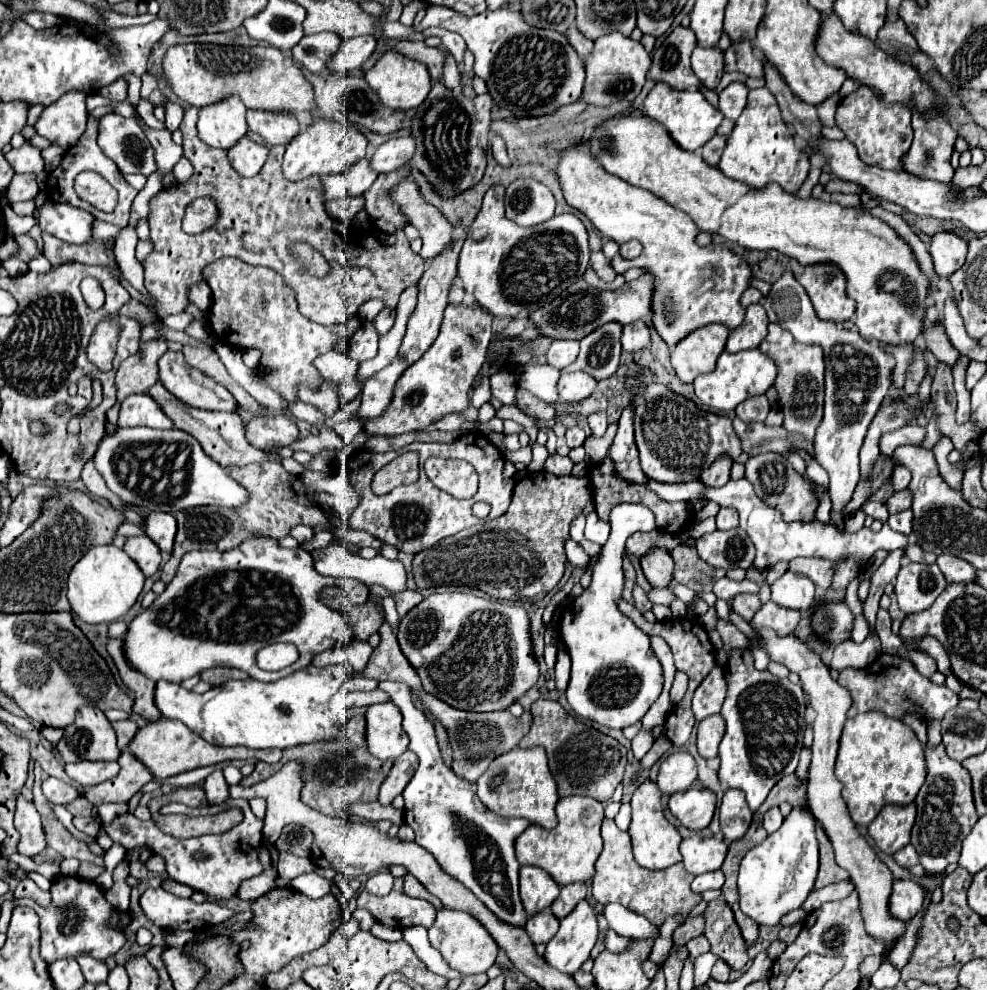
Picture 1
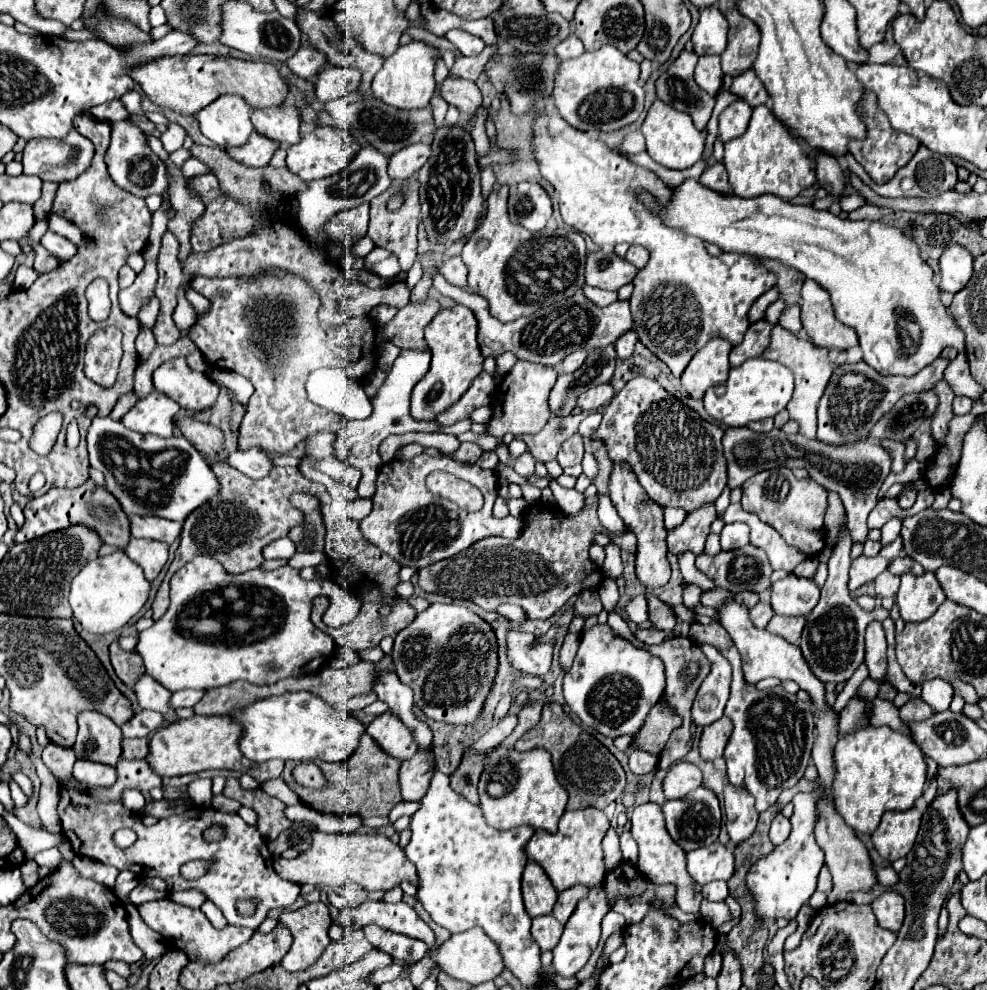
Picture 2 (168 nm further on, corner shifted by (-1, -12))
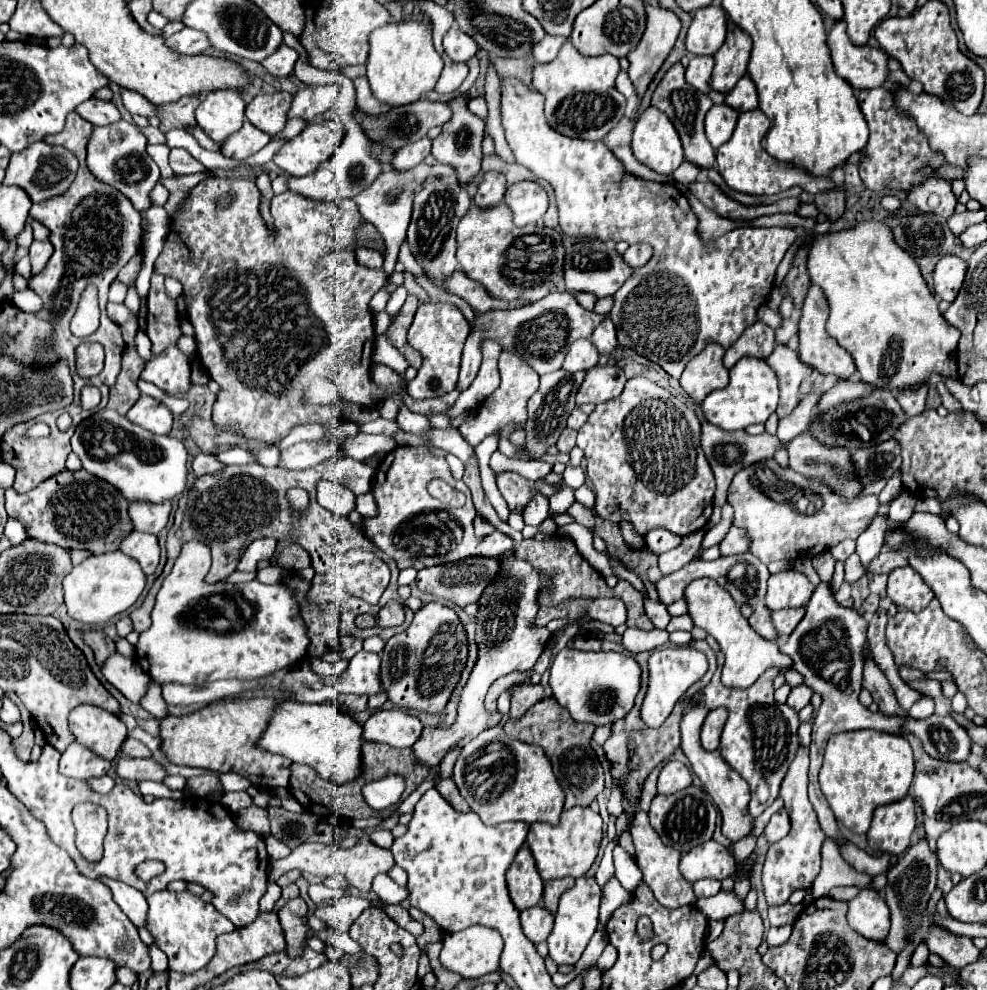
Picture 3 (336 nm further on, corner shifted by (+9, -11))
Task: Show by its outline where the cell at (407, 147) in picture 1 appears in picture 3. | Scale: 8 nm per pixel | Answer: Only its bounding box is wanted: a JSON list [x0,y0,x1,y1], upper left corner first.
[390,137,432,171]

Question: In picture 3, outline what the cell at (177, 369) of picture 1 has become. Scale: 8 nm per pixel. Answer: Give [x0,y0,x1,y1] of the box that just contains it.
[140,345,192,397]

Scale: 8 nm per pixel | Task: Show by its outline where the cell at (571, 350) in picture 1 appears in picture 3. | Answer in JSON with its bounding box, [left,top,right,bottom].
[562,339,598,373]

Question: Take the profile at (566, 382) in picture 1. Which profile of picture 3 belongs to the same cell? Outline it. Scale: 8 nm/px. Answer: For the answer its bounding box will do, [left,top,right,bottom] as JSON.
[576,367,626,403]

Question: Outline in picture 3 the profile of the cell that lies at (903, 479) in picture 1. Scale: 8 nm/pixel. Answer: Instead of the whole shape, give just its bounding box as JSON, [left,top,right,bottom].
[888,493,916,525]

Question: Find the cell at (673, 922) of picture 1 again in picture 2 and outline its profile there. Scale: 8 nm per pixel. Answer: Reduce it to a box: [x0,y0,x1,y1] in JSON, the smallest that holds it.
[630,804,702,913]

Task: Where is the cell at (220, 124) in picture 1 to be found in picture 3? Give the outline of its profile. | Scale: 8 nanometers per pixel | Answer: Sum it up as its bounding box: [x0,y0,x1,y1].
[196,89,244,145]

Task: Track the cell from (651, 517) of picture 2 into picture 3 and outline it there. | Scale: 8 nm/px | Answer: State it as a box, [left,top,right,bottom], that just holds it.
[620,521,646,551]

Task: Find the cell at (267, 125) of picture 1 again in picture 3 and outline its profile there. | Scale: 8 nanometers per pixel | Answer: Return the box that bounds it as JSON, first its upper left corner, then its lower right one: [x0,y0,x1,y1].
[246,91,292,135]

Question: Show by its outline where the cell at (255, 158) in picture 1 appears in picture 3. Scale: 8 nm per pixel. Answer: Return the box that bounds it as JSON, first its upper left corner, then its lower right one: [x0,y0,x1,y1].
[220,121,270,159]

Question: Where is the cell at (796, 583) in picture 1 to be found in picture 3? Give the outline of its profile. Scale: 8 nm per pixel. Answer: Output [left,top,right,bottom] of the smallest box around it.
[766,571,814,611]

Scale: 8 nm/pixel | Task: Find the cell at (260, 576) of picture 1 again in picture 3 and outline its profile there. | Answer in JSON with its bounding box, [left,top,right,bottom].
[136,541,310,685]

